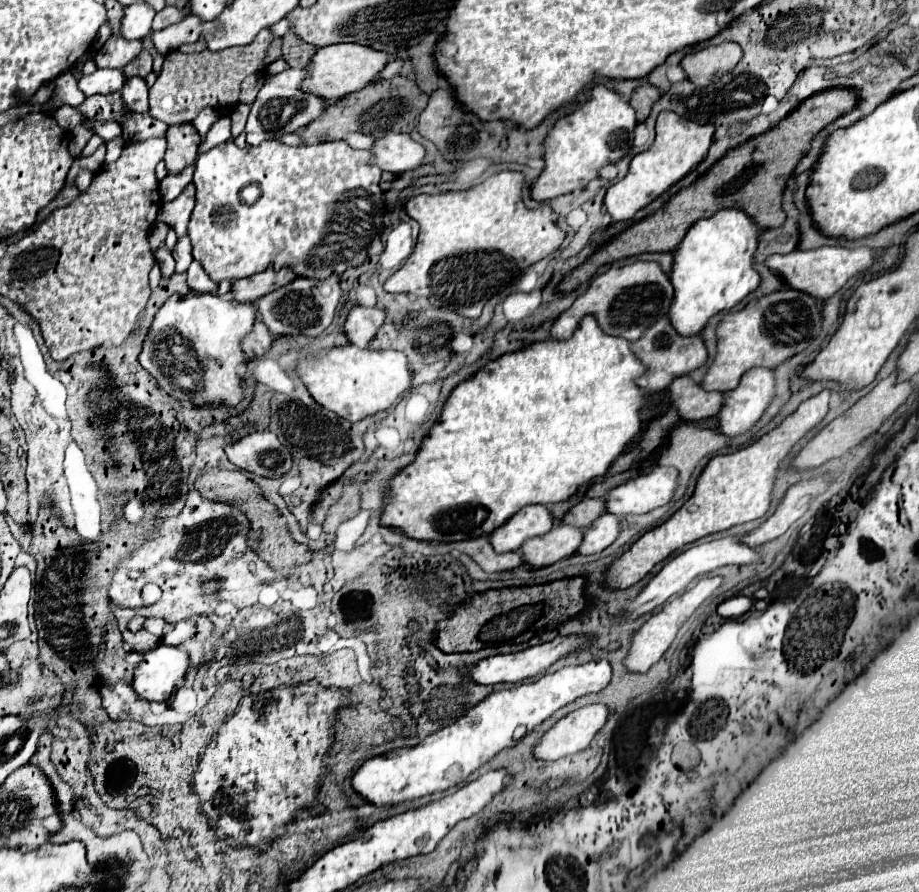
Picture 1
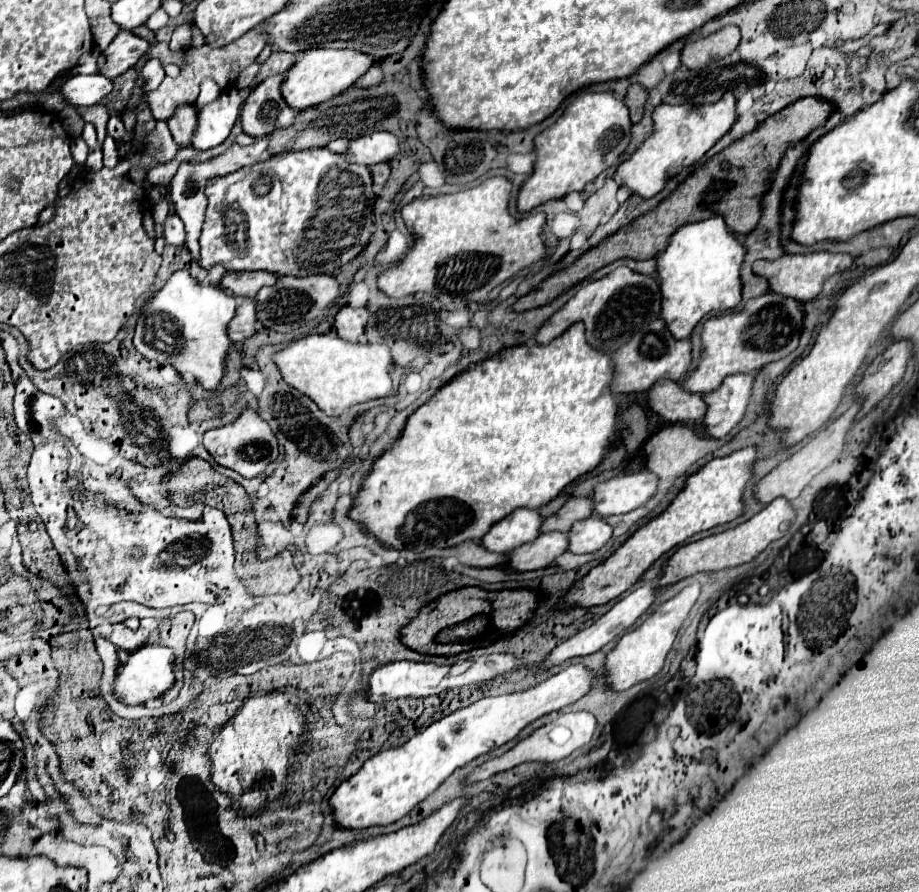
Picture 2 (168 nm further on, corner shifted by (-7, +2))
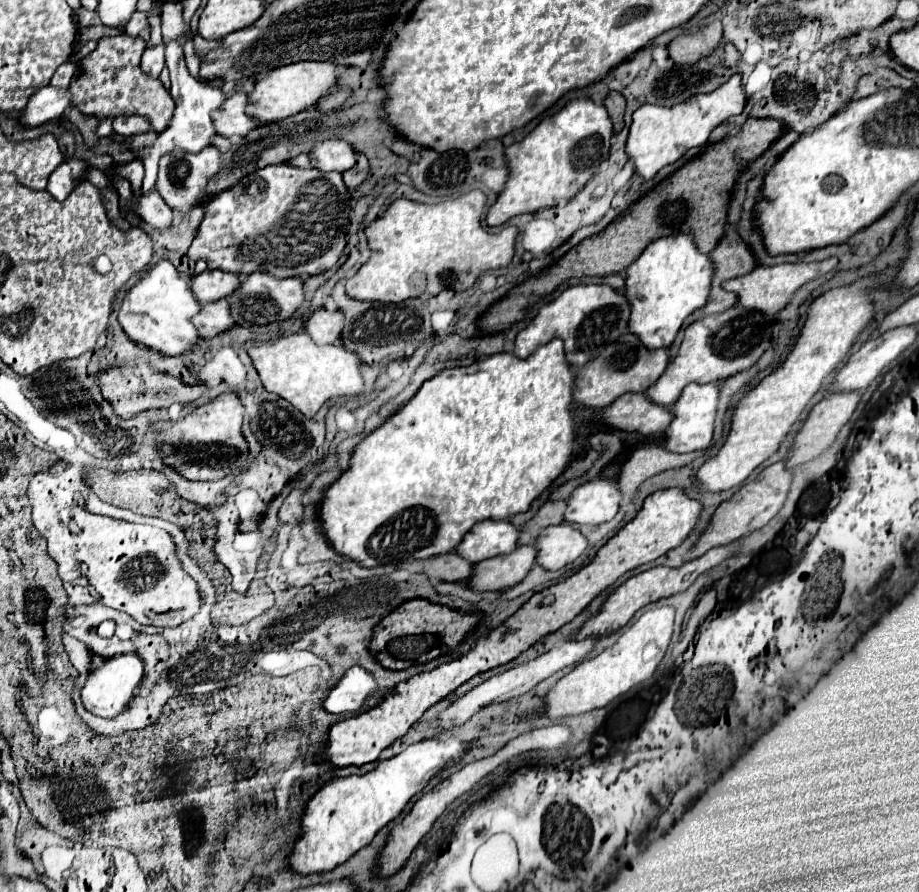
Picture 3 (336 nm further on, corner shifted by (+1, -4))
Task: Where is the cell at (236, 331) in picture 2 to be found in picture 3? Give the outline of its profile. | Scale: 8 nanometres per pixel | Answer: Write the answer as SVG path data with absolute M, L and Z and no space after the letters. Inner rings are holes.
M227 299L203 305L201 315L195 315L193 323L195 323L195 327L203 339L213 339L213 337L235 327Z

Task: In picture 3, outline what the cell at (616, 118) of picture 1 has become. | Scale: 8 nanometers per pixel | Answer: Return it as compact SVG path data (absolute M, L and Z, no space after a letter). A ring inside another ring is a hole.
M575 99L557 115L543 119L523 141L513 143L505 155L509 165L509 181L497 203L487 213L491 227L503 225L515 215L535 213L557 201L569 201L595 175L599 165L609 157L613 137L611 117L605 105L595 105L591 99Z

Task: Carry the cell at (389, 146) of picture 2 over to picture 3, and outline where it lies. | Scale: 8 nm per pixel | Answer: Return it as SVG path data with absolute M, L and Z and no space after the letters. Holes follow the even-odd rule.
M325 141L311 151L311 167L345 173L355 167L355 147L347 141Z

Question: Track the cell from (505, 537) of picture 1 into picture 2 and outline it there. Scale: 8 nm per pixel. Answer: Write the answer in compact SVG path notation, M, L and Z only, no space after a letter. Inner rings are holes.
M517 509L509 517L503 517L497 525L491 525L489 533L481 539L485 549L507 555L523 543L533 541L539 535L541 515L533 509Z

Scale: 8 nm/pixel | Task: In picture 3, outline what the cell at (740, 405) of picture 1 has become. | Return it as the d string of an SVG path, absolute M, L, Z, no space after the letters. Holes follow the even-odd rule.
M709 383L709 385L689 385L681 393L681 399L673 405L673 423L669 425L669 431L665 431L667 441L665 447L669 451L677 453L687 453L687 451L697 451L697 449L707 449L713 439L713 429L715 429L715 413L719 405L719 385Z

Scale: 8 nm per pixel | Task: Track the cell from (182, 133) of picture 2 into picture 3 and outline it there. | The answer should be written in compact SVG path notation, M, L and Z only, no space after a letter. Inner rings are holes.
M117 35L117 37L99 39L97 49L77 65L77 71L71 79L69 87L73 89L73 105L77 105L81 113L97 117L139 113L151 121L157 133L165 131L169 127L169 119L173 117L175 103L159 79L153 79L141 71L139 63L143 51L145 51L145 41L141 37Z

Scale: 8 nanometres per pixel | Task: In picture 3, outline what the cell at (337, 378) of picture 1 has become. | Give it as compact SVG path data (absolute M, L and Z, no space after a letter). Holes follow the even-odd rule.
M297 333L281 337L275 343L247 349L255 369L269 393L275 393L303 415L313 417L325 401L335 397L357 397L363 393L361 357L343 345L317 345L309 335Z

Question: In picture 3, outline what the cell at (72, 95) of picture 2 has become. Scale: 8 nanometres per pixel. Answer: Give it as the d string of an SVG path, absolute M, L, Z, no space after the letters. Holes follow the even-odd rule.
M45 87L29 99L29 107L25 109L21 123L25 127L37 127L47 121L63 117L63 113L71 107L71 91L69 87Z

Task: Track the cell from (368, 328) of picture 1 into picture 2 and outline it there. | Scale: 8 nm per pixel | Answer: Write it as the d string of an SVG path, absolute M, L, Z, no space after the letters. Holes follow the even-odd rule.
M341 307L339 313L335 315L335 323L333 323L333 331L345 339L345 341L359 341L361 335L365 333L365 323L369 319L369 311L365 307L353 309L353 307Z

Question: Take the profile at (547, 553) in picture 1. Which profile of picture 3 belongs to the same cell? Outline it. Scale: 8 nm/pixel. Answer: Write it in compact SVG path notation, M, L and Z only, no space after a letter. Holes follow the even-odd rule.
M519 545L509 555L497 555L485 559L473 567L469 585L475 591L501 591L509 589L525 579L537 561L537 549L533 545Z

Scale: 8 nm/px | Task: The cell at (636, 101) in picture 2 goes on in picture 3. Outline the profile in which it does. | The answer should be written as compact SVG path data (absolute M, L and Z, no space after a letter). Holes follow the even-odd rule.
M611 91L609 95L607 95L607 99L605 99L605 107L607 107L607 111L609 111L609 115L611 115L611 121L613 121L613 129L615 129L615 133L619 133L621 129L623 129L623 115L625 115L625 97L621 95L621 93L617 93L617 91Z

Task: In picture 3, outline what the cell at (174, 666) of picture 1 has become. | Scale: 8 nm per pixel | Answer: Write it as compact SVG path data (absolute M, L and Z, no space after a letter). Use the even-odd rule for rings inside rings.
M125 653L125 655L117 655L117 657L107 659L103 667L91 671L85 687L81 689L81 699L83 699L85 709L91 711L93 715L107 717L107 719L119 715L135 697L135 689L141 685L143 673L145 673L143 661L139 659L137 653Z

